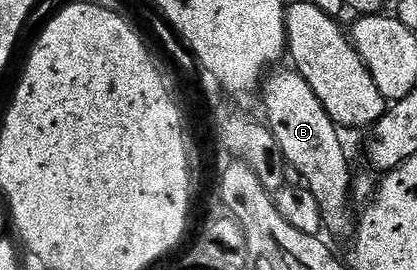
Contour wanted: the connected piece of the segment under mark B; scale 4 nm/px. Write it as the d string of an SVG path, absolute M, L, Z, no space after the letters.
M294 69L274 71L266 76L261 87L263 107L267 110L265 122L271 128L288 168L294 174L296 171L303 175L302 182L313 193L313 197L317 197L323 218L323 231L336 235L339 239L350 240L357 230L357 215L356 212L351 212L351 167L347 164L347 151L339 140L340 128L331 120L329 113L325 113L325 105L317 101L317 93L309 89L309 81L305 81L305 77L301 77Z

